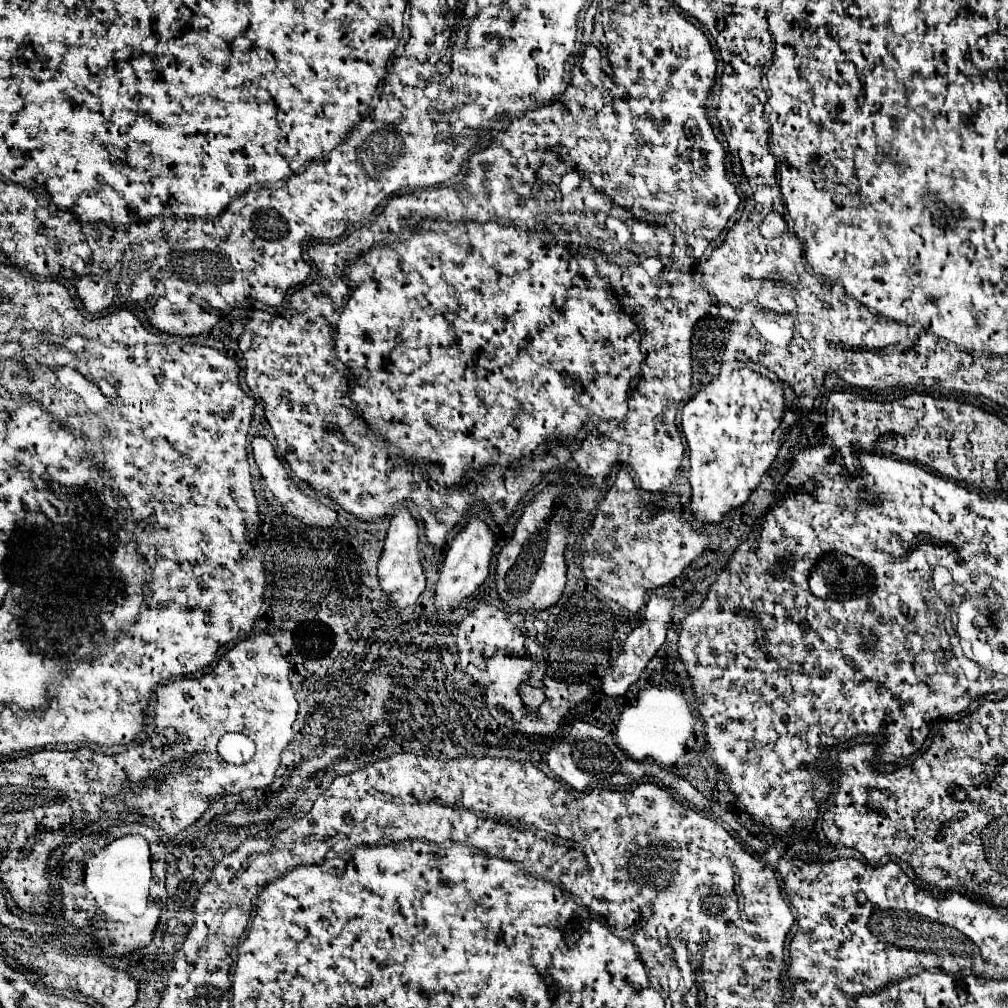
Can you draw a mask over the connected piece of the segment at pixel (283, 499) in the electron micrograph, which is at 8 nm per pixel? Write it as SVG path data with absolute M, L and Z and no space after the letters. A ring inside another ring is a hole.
M256 435L252 439L252 453L254 453L254 461L256 465L260 467L260 473L263 479L266 479L266 485L270 487L270 491L276 495L276 499L284 505L284 509L292 515L296 515L298 519L302 519L306 525L318 525L318 527L328 527L336 521L336 511L332 511L328 505L320 503L316 497L310 497L306 495L290 477L288 477L288 471L286 467L282 465L280 457L276 455L274 451L274 445L266 439L266 437L260 437Z

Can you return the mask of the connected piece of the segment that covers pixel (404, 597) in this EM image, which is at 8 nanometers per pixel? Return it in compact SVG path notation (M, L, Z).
M398 509L390 517L388 533L384 539L384 551L382 551L382 557L378 563L380 585L390 595L390 599L396 603L396 607L412 605L422 595L422 591L426 589L426 571L422 567L418 543L420 543L418 521L412 517L412 513L408 509Z

